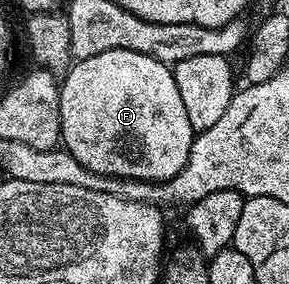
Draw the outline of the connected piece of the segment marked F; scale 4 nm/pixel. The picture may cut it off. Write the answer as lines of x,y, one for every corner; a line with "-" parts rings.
104,50
104,54
96,54
92,58
74,60
70,71
60,80
60,122
62,123
62,144
67,152
72,153
76,162
80,162
88,170
99,172
105,176
116,176
123,180
170,180
188,162
188,154
192,150
195,130
192,122
188,122
188,114
184,111
184,101
180,99
180,90
176,90
176,78
171,65
160,62
148,54
136,54
136,50

